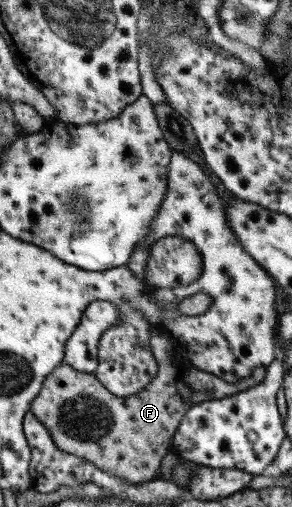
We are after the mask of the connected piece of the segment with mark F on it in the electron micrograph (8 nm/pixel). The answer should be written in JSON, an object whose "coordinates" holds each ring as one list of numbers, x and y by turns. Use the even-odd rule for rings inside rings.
{"coordinates":[[154,327,149,328,149,347,157,361,157,372,147,386,129,397,114,396,92,373,85,374,85,372,79,372,62,363,45,376,39,392,29,406,30,414,47,430,53,445,57,446,61,452,73,454,77,456,77,459,81,458,85,462,89,462,89,465,107,475,127,480,129,484,143,484,143,482,150,482,153,479,169,481,170,468,172,468,175,458,168,454,167,447,170,446,170,441,184,413,191,406,210,400,211,395,214,395,211,396,211,399,221,399,241,392,243,389,253,388,253,385,261,384,262,377,265,376,265,367,255,367,249,372,247,378,227,384,221,378,209,374,208,371,198,370,190,365,182,368,173,358,169,340,165,340,165,336,161,336,161,333,157,332]]}

